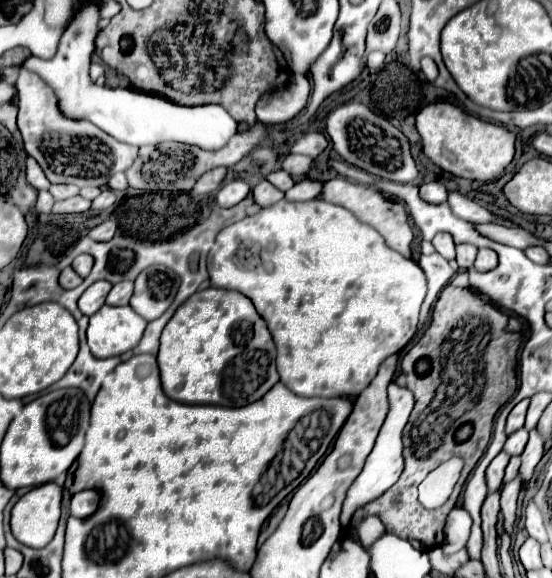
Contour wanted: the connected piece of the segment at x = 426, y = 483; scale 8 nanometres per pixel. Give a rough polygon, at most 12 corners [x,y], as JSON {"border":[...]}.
{"border":[[463,459],[433,469],[418,487],[423,507],[442,506],[451,495]]}

